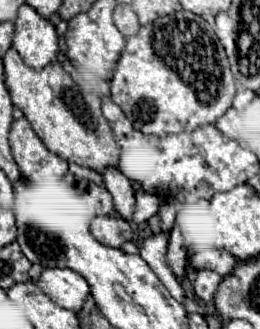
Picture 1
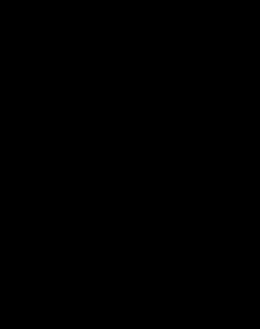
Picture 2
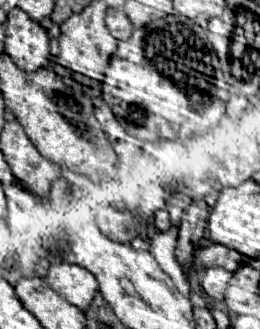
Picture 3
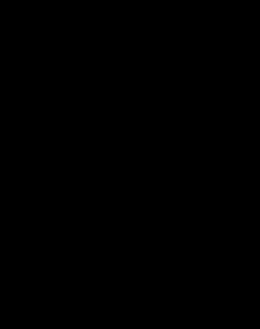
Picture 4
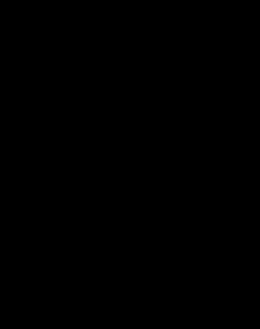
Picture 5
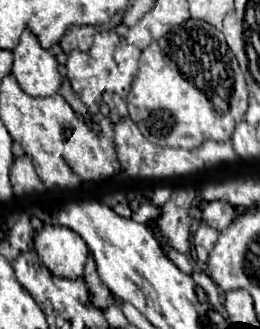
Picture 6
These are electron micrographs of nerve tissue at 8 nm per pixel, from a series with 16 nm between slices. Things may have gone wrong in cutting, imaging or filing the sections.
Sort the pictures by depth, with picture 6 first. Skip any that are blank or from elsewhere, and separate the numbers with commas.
6, 1, 3

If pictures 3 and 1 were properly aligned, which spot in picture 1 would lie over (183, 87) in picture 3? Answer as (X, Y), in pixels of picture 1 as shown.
(191, 83)

